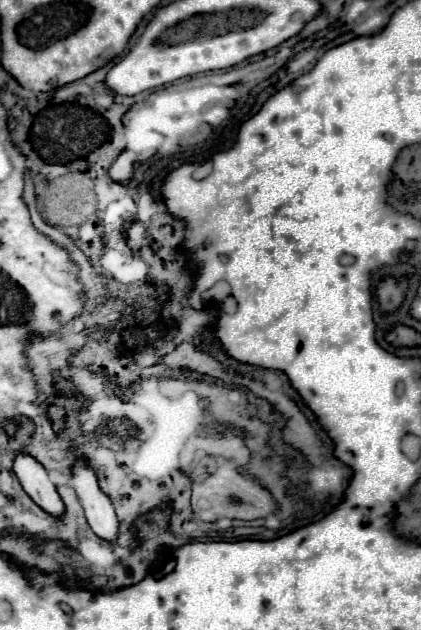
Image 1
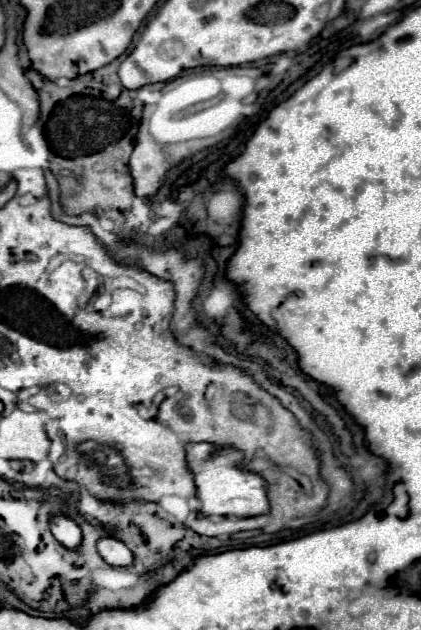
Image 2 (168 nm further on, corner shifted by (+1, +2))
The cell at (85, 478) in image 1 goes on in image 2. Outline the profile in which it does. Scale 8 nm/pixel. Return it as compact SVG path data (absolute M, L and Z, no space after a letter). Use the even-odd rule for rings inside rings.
M103 538L103 540L99 540L97 550L99 550L101 558L109 566L131 566L133 564L131 550L123 542L119 542L115 538Z

